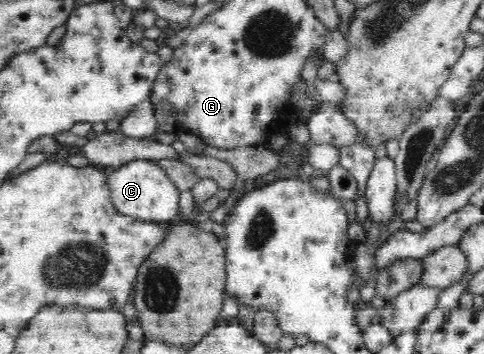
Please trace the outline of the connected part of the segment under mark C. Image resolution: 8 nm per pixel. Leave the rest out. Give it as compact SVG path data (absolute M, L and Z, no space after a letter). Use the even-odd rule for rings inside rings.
M135 161L121 168L112 169L112 172L106 175L108 178L108 186L111 197L111 205L113 209L120 215L129 217L133 221L151 223L153 225L174 224L181 220L179 217L179 190L163 173L163 170L157 168L154 162L151 161Z

